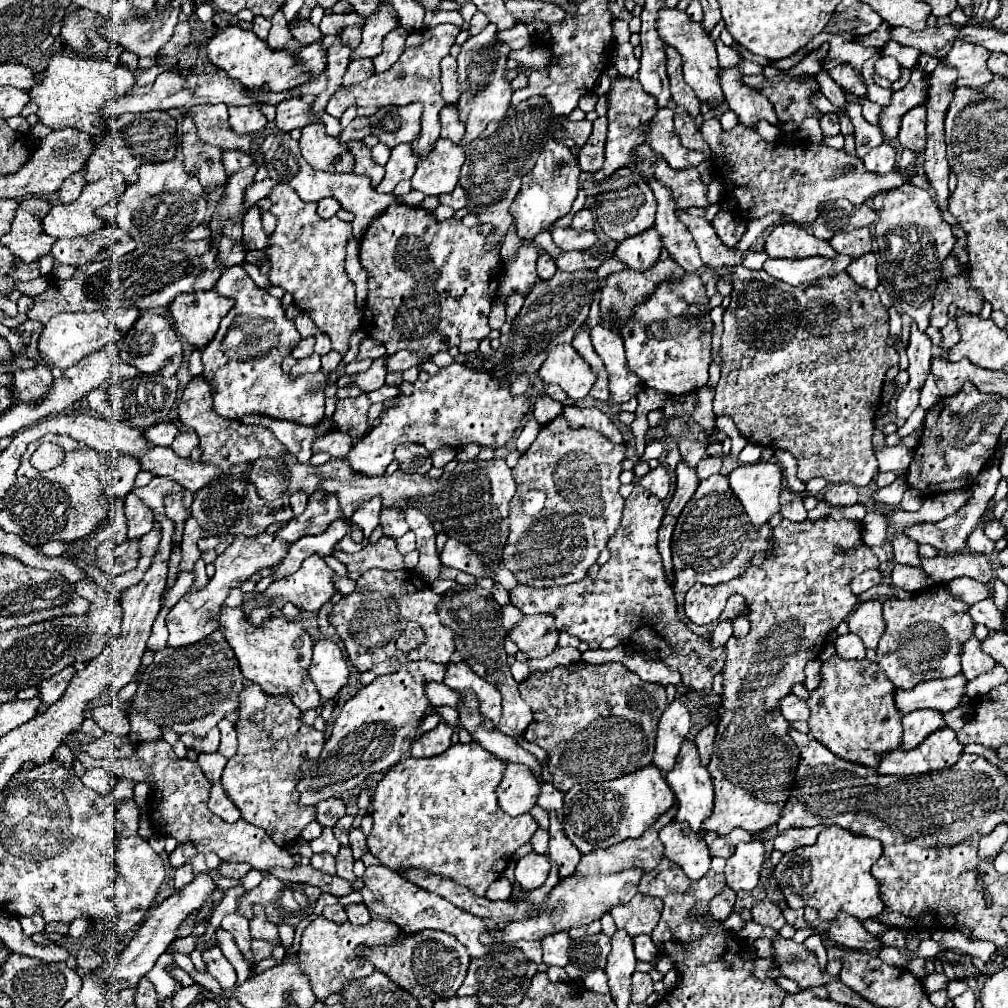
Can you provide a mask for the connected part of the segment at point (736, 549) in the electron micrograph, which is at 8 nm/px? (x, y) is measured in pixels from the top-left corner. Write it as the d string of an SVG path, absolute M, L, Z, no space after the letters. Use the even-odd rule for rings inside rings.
M712 475L700 481L694 497L682 509L674 533L672 533L672 557L674 557L674 593L678 601L678 617L684 619L684 595L694 583L726 583L750 565L756 551L768 551L774 545L770 525L752 527L740 501L730 491L724 475Z

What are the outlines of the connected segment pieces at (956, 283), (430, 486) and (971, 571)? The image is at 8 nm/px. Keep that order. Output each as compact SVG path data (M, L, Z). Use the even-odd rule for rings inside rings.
M946 257L942 265L942 275L946 281L938 287L934 297L934 309L930 313L930 323L938 329L948 323L948 305L956 305L966 313L980 313L984 303L982 293L970 287L966 275L960 275L954 257Z
M258 459L248 475L248 481L258 489L258 495L264 499L274 499L280 493L288 491L290 495L298 489L312 495L316 489L324 489L328 493L336 493L346 517L354 513L364 501L380 495L384 507L394 507L398 503L408 503L420 509L426 517L432 519L434 531L446 533L448 537L458 539L460 543L468 545L476 553L488 553L502 557L502 547L508 537L508 503L516 493L516 483L512 479L512 469L504 459L490 459L490 461L466 461L458 463L458 467L440 479L430 479L428 475L406 475L396 471L388 477L360 477L352 473L348 463L342 459L330 459L322 467L312 467L310 463L296 463L280 467L272 459Z
M980 553L937 555L930 559L921 558L921 563L928 575L936 577L936 584L963 576L987 584L994 574L990 561Z

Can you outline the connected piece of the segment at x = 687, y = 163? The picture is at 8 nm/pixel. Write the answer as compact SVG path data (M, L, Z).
M660 107L656 111L650 125L646 125L646 145L650 145L652 151L664 157L666 163L674 169L696 167L698 163L704 161L704 155L680 145L672 125L672 117L674 117L674 111L668 107Z

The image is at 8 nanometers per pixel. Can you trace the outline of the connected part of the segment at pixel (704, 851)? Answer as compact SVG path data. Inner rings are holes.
M670 821L670 825L660 829L660 841L664 843L664 855L678 863L692 881L698 881L710 869L708 847L690 825Z

